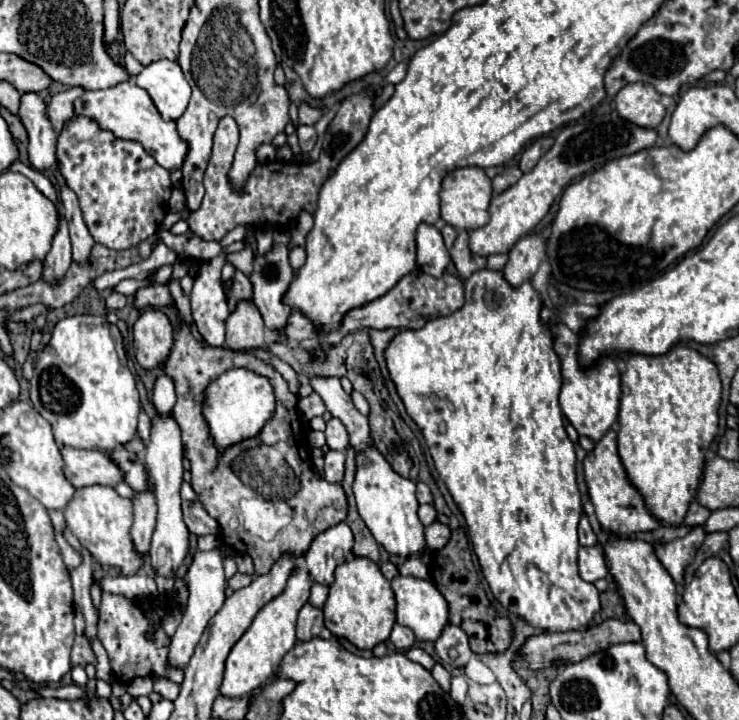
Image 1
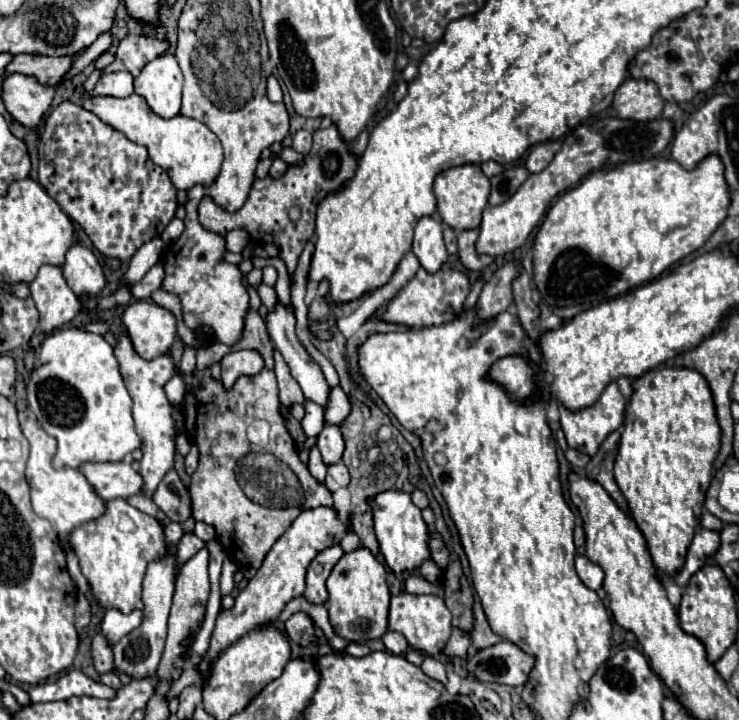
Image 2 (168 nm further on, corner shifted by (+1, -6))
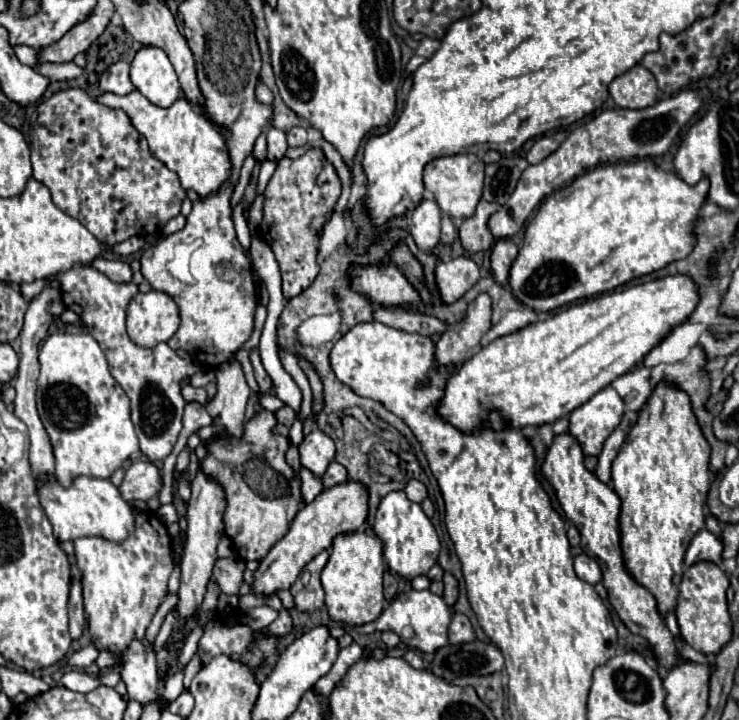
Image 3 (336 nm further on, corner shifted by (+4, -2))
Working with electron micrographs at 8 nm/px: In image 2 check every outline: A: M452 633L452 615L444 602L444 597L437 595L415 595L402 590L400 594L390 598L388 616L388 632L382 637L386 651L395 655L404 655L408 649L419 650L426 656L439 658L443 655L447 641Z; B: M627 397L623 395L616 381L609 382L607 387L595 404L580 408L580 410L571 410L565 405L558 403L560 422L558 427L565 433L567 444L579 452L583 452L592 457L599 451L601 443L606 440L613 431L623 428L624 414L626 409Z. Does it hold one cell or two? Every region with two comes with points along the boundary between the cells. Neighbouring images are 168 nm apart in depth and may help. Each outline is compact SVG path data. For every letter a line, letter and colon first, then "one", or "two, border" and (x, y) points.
A: two, border (388, 630), (398, 631), (410, 648)
B: one

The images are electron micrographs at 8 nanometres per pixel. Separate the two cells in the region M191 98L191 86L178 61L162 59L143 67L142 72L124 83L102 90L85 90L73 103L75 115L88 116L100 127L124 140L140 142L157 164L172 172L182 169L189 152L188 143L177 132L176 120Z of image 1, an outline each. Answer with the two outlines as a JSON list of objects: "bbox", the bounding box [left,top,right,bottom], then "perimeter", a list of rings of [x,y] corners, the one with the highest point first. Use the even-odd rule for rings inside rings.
[{"bbox":[134,59,191,120],"perimeter":[[[162,59],[143,67],[142,72],[134,77],[135,84],[148,92],[152,102],[164,120],[178,120],[184,113],[191,98],[191,86],[186,80],[178,61]]]},{"bbox":[73,78,189,172],"perimeter":[[[134,78],[112,88],[85,90],[84,95],[75,100],[73,107],[75,115],[96,120],[100,127],[110,130],[117,137],[140,142],[165,170],[172,172],[177,168],[182,169],[189,152],[188,143],[178,135],[176,121],[162,118],[148,92],[137,86]]]}]

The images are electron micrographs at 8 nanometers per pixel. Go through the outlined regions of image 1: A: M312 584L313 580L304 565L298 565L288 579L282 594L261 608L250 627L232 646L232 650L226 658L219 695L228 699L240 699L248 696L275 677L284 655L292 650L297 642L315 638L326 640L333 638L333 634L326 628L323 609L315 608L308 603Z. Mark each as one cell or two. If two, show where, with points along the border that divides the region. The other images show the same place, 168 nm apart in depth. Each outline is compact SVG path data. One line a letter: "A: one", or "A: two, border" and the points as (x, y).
A: two, border (307, 603), (299, 610), (295, 621), (295, 636), (298, 641)

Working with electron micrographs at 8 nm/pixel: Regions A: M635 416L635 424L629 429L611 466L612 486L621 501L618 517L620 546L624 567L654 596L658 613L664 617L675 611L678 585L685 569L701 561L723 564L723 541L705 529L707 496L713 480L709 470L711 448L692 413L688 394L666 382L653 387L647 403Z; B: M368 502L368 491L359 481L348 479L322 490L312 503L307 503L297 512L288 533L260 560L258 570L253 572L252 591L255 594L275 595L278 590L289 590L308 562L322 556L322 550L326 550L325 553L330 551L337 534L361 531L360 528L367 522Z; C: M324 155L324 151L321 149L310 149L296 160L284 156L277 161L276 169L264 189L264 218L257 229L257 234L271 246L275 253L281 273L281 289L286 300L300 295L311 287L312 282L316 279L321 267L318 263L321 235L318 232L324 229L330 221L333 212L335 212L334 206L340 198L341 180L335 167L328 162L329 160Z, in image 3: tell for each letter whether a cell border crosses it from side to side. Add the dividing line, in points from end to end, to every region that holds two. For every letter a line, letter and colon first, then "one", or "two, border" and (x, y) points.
A: two, border (704, 529), (700, 529), (691, 538), (685, 549), (683, 556), (683, 566), (685, 568)
B: one
C: one

